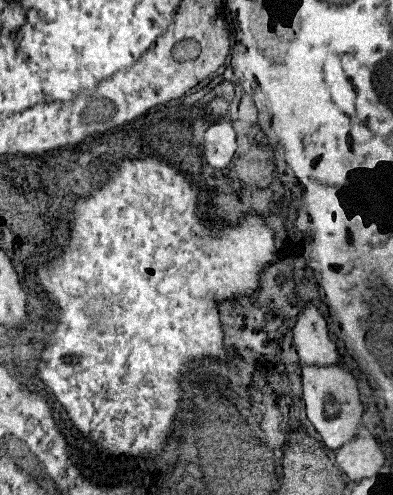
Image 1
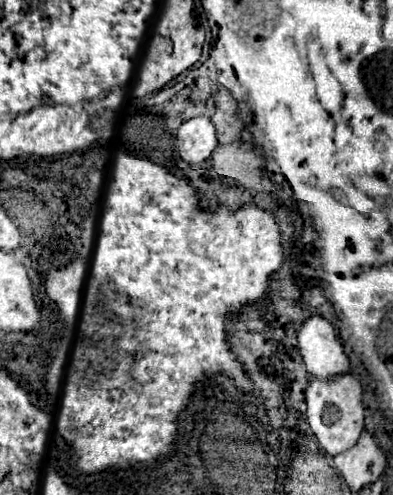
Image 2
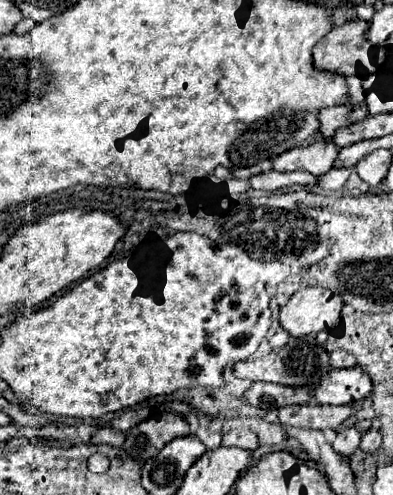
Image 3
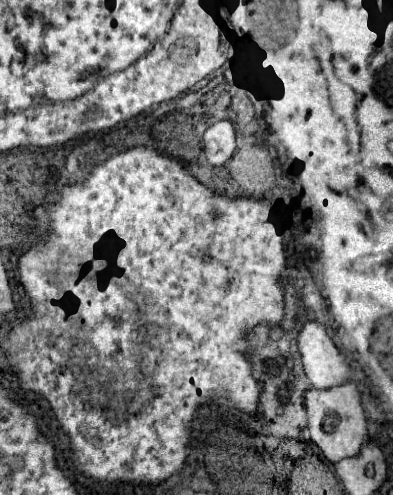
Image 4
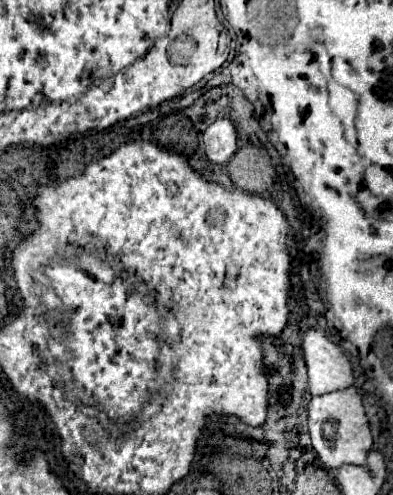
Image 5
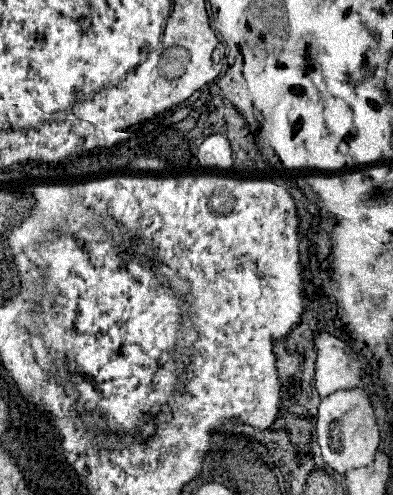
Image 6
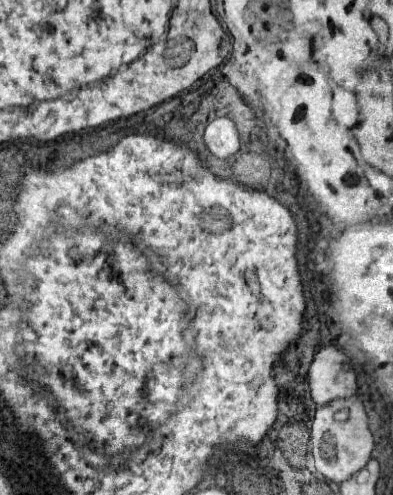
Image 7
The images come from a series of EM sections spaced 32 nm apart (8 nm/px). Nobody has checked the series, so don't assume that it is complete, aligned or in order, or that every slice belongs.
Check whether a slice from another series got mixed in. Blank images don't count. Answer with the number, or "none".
3

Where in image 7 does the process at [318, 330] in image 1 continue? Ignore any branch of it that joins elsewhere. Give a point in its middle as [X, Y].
[333, 376]

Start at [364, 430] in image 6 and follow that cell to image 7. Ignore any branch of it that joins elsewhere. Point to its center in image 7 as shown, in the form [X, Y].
[338, 450]

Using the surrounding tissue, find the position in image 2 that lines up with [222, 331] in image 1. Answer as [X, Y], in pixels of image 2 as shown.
[220, 329]

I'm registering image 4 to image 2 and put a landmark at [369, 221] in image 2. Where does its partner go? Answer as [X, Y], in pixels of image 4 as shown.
[367, 215]

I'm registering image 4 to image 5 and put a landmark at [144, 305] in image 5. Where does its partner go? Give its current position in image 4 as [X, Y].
[144, 305]

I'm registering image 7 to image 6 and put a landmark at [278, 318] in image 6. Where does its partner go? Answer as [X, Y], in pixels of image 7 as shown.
[272, 326]

